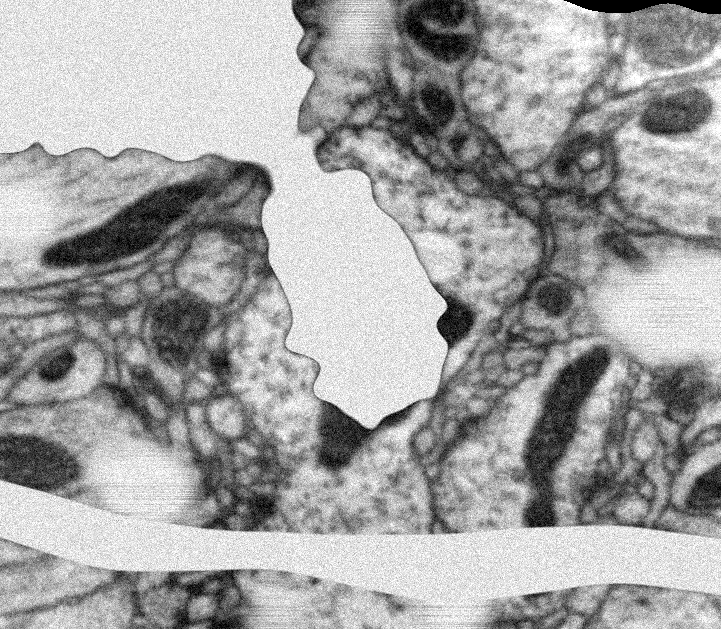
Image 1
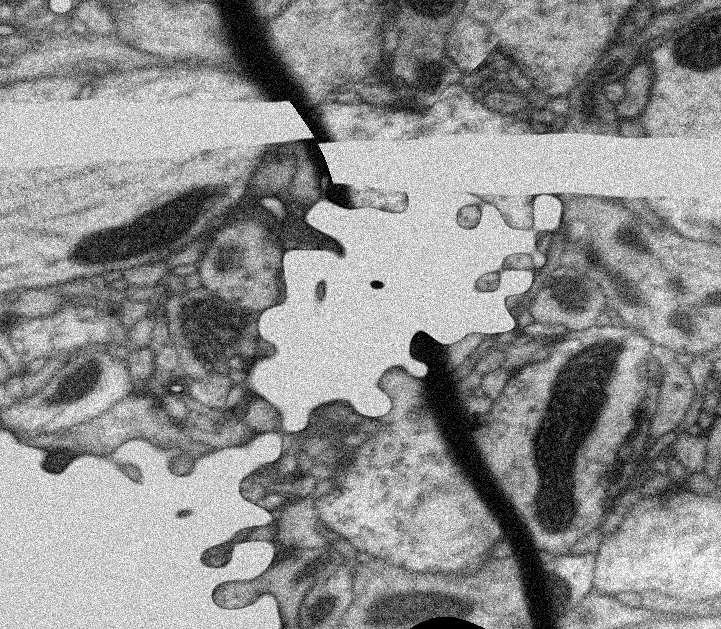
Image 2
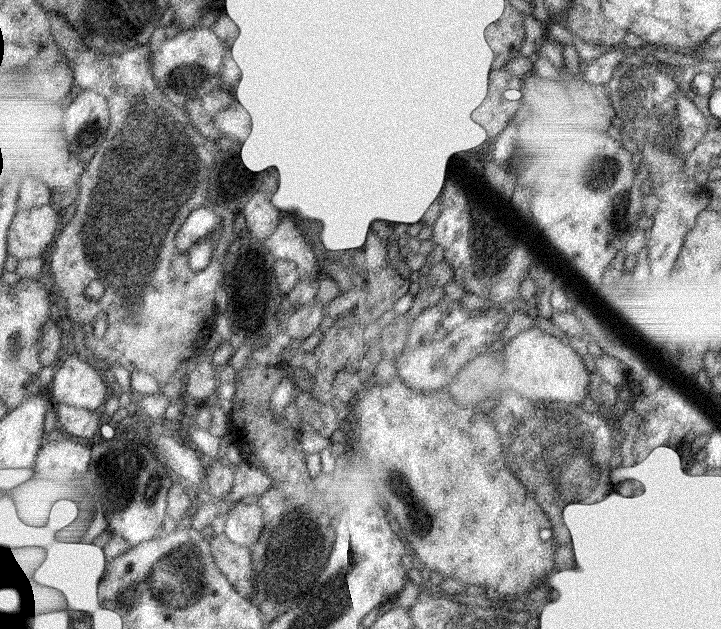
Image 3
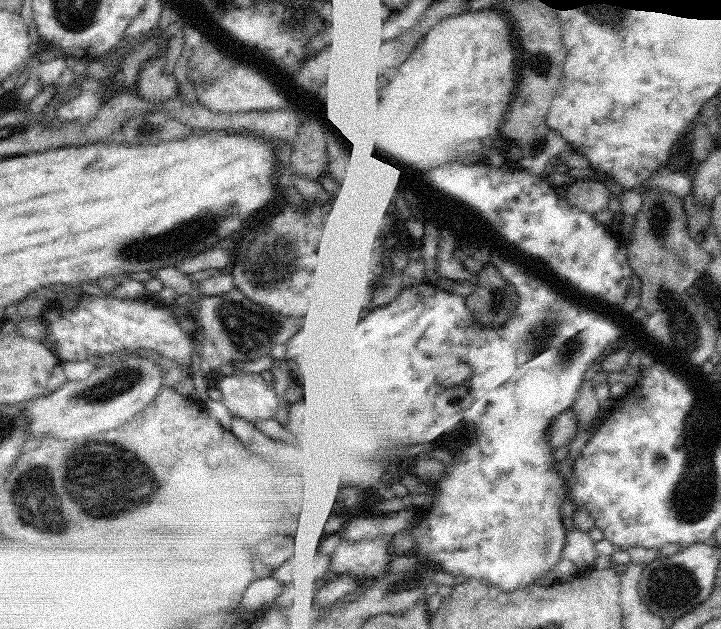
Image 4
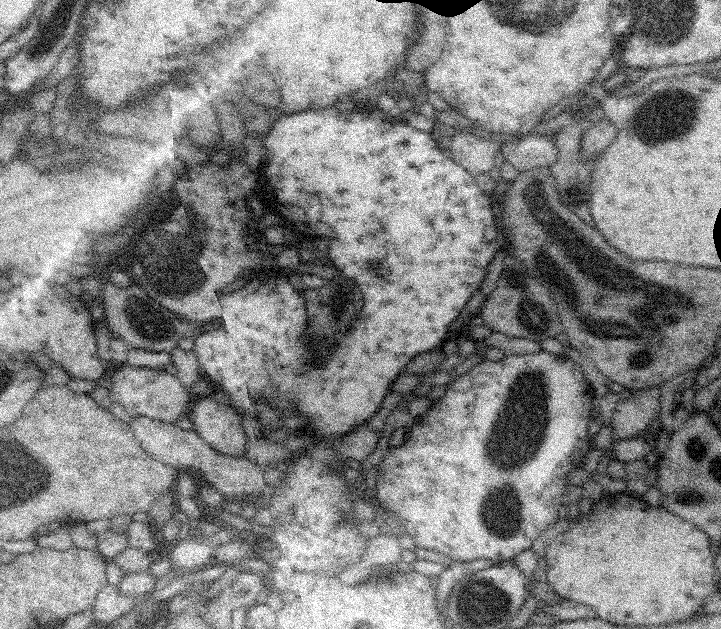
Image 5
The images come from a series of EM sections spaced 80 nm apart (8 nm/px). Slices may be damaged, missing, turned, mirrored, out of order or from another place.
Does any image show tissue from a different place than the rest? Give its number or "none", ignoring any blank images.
3

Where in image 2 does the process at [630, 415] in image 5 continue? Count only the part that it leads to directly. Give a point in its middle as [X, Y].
[678, 393]

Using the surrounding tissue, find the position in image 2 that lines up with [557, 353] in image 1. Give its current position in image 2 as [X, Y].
[577, 335]

